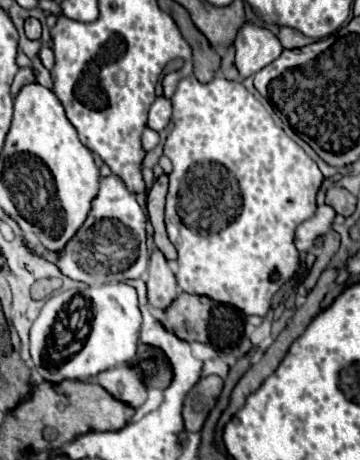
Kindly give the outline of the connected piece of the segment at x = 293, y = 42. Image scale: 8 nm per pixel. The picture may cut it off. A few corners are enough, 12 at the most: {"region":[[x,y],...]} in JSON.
{"region":[[282,27],[278,41],[284,49],[300,49],[312,43],[298,31]]}

